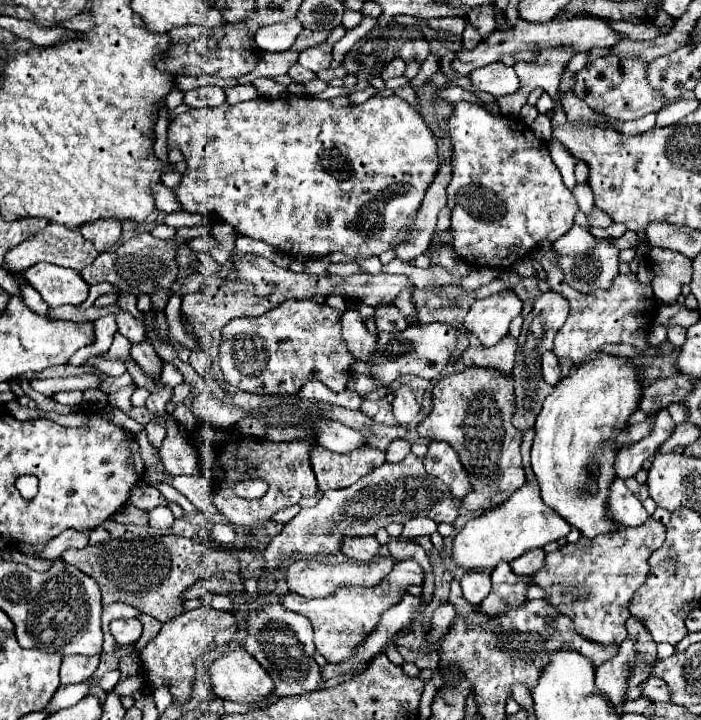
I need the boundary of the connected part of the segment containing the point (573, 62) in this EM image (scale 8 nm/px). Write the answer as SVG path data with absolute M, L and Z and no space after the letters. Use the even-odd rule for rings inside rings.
M589 52L577 53L573 58L568 62L566 70L573 73L579 72L587 64L587 59Z

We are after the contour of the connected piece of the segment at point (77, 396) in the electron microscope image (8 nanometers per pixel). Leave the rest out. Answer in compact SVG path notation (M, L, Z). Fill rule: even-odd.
M65 391L65 393L57 393L53 399L63 405L79 405L83 399L83 393L81 391Z

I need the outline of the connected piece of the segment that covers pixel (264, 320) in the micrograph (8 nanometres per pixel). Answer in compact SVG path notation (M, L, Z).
M311 299L283 301L259 317L229 321L221 331L219 359L225 381L241 391L257 395L289 395L307 381L317 379L341 393L351 377L353 357L341 337L343 313Z

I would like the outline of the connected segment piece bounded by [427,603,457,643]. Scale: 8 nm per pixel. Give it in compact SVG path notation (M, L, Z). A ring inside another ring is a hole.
M451 603L439 605L439 609L433 613L433 629L431 629L427 641L437 643L443 637L443 633L447 631L449 623L455 619L455 615L457 615L457 611L455 611L455 607Z

